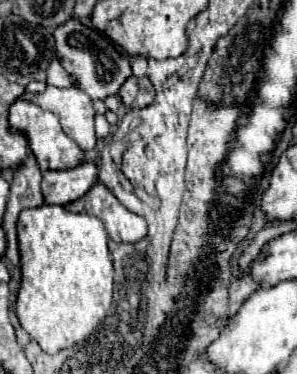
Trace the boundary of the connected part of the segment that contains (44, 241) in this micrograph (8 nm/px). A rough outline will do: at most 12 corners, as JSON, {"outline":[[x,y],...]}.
{"outline":[[59,205],[17,223],[17,317],[43,351],[113,299],[101,219]]}

